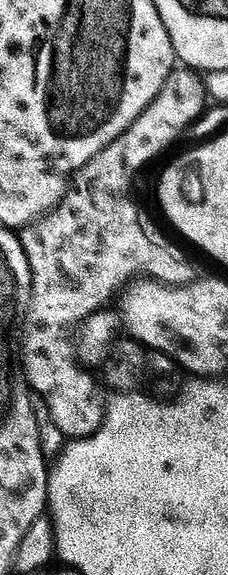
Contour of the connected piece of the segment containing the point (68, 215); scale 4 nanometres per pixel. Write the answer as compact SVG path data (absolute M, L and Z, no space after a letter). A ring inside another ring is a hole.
M195 71L172 72L158 98L146 106L143 114L110 145L107 152L92 161L92 177L81 188L79 185L69 192L53 212L19 233L20 244L24 247L23 259L30 262L33 303L37 306L38 316L40 312L42 326L41 348L38 348L39 352L41 350L40 372L33 381L33 389L46 399L54 422L69 441L93 436L104 425L106 415L103 386L78 364L73 340L79 329L87 323L89 317L96 312L105 311L116 295L119 297L129 285L141 278L159 281L161 285L181 290L201 279L202 272L196 269L195 262L160 233L159 226L144 209L144 204L140 201L140 179L151 166L152 159L162 155L167 148L174 147L176 139L203 114L204 103L209 103L209 100L204 81Z

